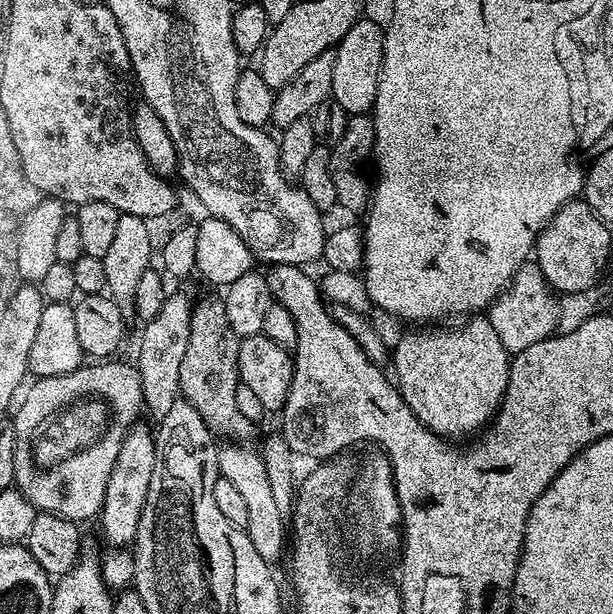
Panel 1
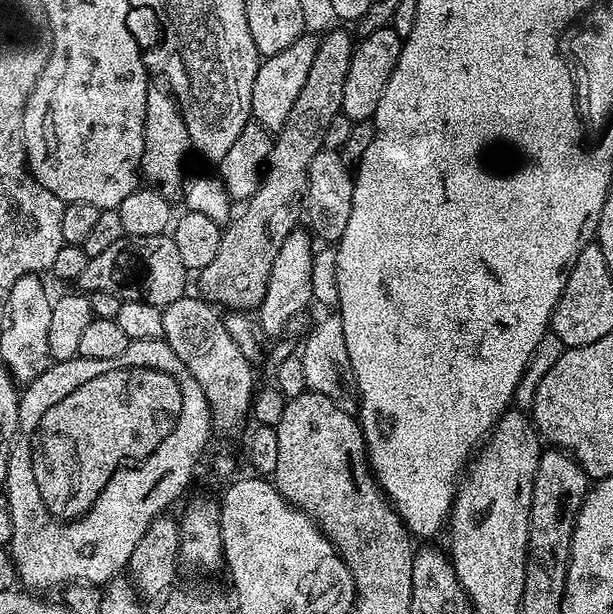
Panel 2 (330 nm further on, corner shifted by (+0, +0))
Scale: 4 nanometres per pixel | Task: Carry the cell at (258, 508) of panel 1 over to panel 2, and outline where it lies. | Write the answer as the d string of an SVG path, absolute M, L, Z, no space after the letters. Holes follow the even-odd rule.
M186 294L178 298L178 302L164 305L162 311L164 313L162 318L163 339L169 344L169 351L178 354L178 358L184 363L183 368L190 370L190 374L198 378L198 386L202 386L202 394L206 394L206 402L212 411L213 425L220 427L221 424L224 428L234 427L244 415L249 415L253 407L252 370L254 370L254 364L242 355L237 343L227 334L223 315L199 295Z

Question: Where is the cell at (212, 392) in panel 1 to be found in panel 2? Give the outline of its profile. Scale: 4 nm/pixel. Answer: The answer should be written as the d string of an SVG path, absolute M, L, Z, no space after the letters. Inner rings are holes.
M340 28L321 35L319 41L318 54L314 54L314 62L290 110L290 118L286 118L279 132L275 133L260 185L243 205L244 213L240 217L237 215L221 231L218 254L214 254L210 266L199 269L199 295L221 309L256 310L260 307L279 246L301 223L310 162L314 162L314 154L324 148L326 126L330 126L330 121L341 111L346 70L350 70L354 47L354 36L352 40L351 34Z

